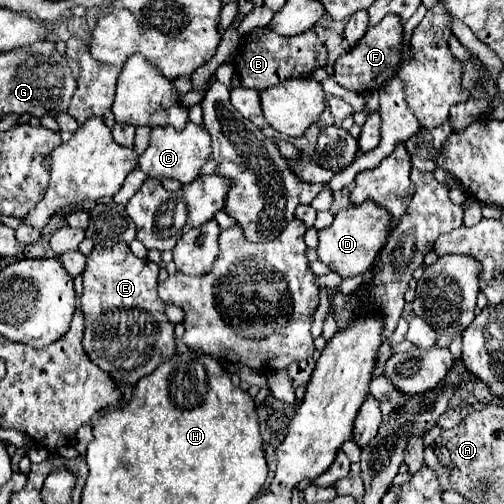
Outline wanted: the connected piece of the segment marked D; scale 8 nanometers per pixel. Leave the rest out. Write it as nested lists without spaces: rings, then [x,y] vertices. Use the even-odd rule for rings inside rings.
[[[363,202],[361,206],[349,206],[335,214],[331,226],[319,230],[317,256],[331,272],[337,272],[341,278],[353,278],[369,272],[375,264],[375,256],[383,248],[389,234],[391,216],[373,202]]]

